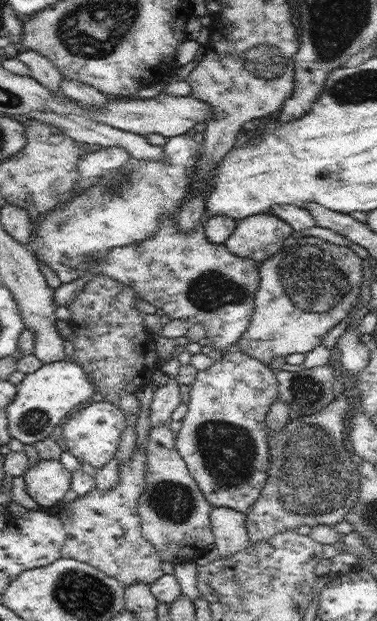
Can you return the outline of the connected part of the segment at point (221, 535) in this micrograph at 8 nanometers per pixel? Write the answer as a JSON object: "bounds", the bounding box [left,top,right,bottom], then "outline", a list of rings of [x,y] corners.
{"bounds":[210,506,251,558],"outline":[[[220,506],[210,513],[210,524],[220,557],[230,558],[251,545],[247,533],[246,514]]]}

